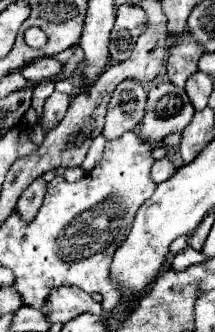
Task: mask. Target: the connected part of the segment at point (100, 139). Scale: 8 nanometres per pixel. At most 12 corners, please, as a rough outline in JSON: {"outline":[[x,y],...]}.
{"outline":[[96,136],[81,167],[89,172],[102,158],[104,136]]}

